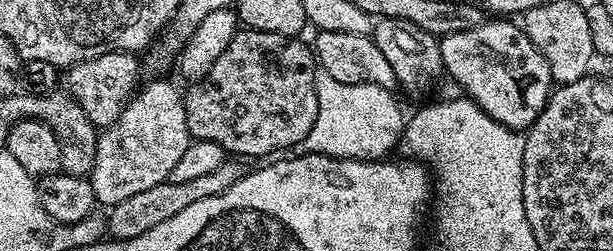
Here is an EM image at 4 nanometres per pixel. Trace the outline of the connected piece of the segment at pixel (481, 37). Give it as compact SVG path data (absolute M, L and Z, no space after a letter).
M488 18L470 30L441 36L439 42L444 63L443 71L452 75L453 82L464 91L461 93L467 99L475 102L483 112L490 114L490 118L494 118L494 122L502 126L517 130L531 128L554 91L554 81L550 74L550 66L546 66L546 58L538 54L538 46L530 42L519 23L508 18Z

